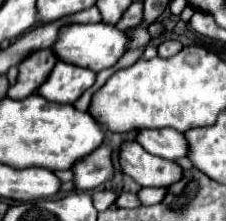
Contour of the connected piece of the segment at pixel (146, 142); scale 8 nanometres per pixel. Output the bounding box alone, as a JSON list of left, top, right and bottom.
[136,129,188,161]

